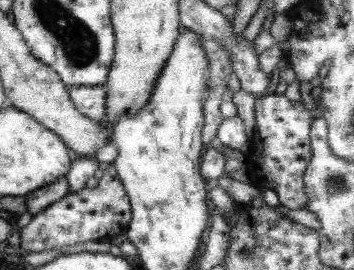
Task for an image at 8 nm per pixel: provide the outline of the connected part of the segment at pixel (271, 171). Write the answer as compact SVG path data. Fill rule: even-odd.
M266 94L255 99L255 130L250 139L251 155L245 153L245 168L249 182L257 190L272 190L278 194L280 206L290 210L302 210L308 204L308 196L305 195L303 175L311 158L311 123L312 113L306 109L302 101L292 101L284 94Z

